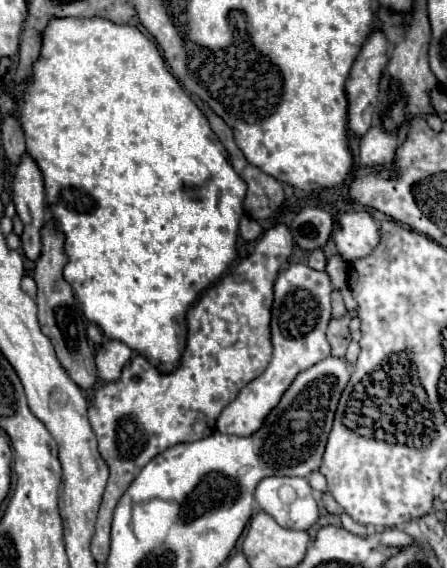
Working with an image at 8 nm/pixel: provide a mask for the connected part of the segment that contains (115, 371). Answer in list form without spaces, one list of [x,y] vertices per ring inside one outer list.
[[[107,340],[95,354],[95,364],[99,370],[99,378],[105,382],[113,382],[121,376],[123,366],[133,356],[133,350],[117,340]]]

